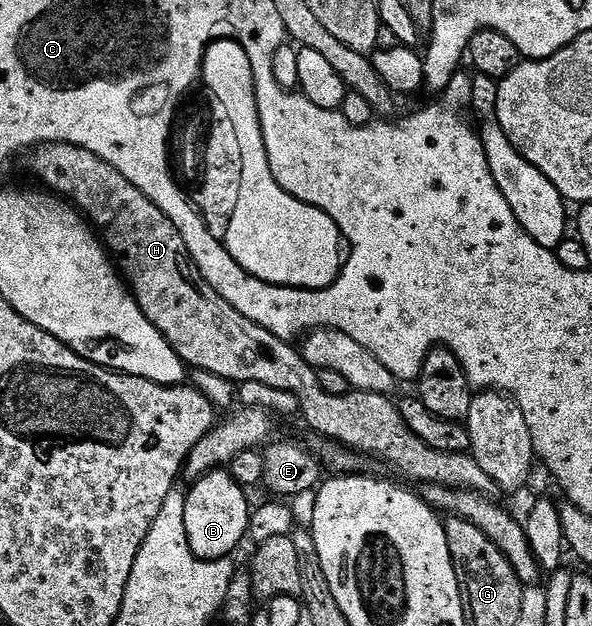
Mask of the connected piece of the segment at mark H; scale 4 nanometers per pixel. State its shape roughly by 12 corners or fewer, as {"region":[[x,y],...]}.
{"region":[[34,149],[188,369],[289,390],[320,437],[420,485],[496,491],[391,396],[328,394],[294,343],[207,284],[171,219],[109,162]]}

